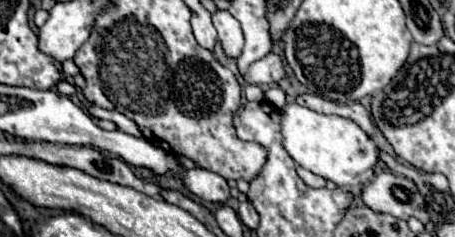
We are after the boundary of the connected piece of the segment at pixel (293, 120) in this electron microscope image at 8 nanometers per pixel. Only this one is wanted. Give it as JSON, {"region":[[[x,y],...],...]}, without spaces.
{"region":[[[296,102],[282,108],[282,136],[286,152],[306,170],[334,182],[340,188],[364,184],[374,178],[374,166],[378,162],[378,148],[374,140],[366,136],[352,120],[340,116],[326,116],[308,110]]]}

